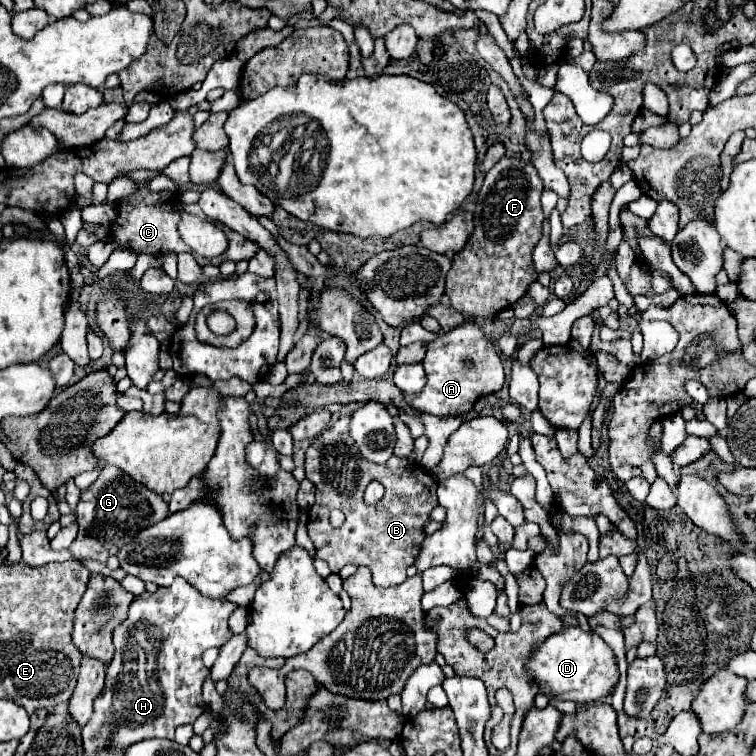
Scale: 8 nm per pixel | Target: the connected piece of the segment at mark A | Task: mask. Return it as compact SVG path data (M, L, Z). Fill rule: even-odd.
M471 322L429 342L425 360L421 364L427 374L427 384L419 394L405 394L405 402L417 412L427 412L439 418L461 416L469 412L479 396L501 390L505 382L503 362L495 342L489 342L487 336ZM463 358L469 358L475 364L475 368L465 368Z

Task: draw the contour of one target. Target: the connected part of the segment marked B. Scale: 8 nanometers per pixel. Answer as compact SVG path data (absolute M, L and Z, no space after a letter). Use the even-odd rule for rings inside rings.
M341 416L313 440L305 454L305 472L307 480L315 484L315 504L309 510L307 522L309 538L315 544L315 558L325 560L331 572L339 572L347 564L369 566L377 586L387 588L395 584L399 558L415 560L421 552L427 536L423 526L437 506L437 480L419 464L397 456L391 456L385 464L365 462L349 438L349 416ZM371 480L379 480L385 486L385 496L381 502L365 506L363 492ZM335 508L345 514L341 528L333 528L329 522L329 512Z

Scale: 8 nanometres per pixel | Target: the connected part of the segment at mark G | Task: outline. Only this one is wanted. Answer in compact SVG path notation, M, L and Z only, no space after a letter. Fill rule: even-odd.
M107 466L101 470L95 484L87 488L87 492L81 492L81 500L77 506L79 534L71 544L69 552L79 562L97 560L105 564L109 556L115 556L121 550L121 546L129 544L141 530L161 522L167 516L167 504L159 494L153 494L145 486L133 482L115 466Z

